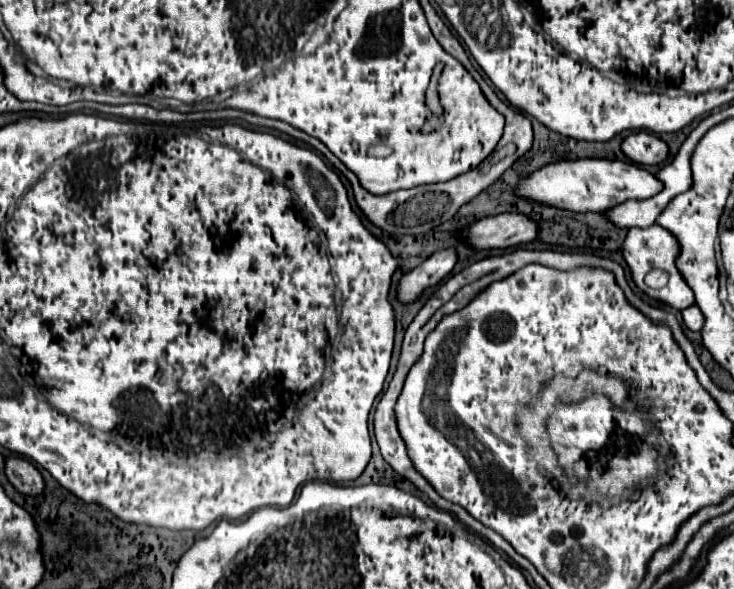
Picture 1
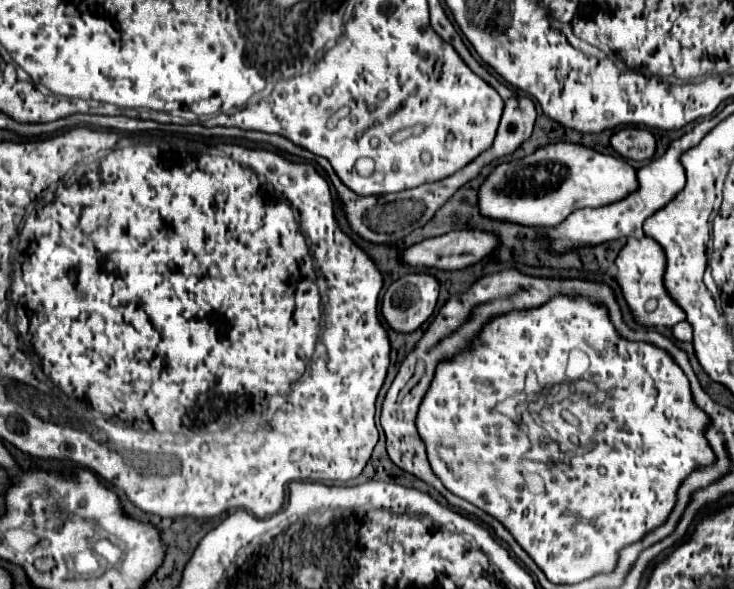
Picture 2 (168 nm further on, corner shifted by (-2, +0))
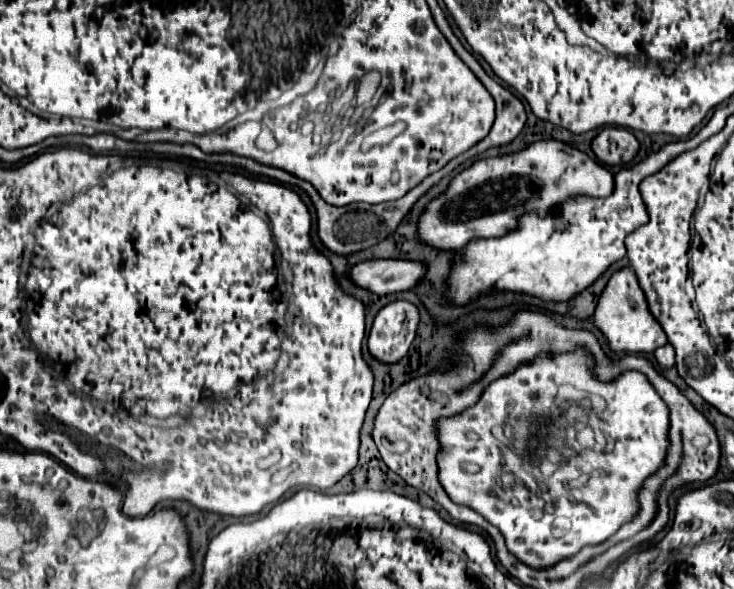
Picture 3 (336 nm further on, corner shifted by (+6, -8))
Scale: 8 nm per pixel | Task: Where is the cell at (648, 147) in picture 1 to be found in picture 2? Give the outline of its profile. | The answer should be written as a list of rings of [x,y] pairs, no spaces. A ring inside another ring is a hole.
[[[621,128],[611,136],[611,146],[627,160],[651,160],[655,154],[655,136],[645,128]]]

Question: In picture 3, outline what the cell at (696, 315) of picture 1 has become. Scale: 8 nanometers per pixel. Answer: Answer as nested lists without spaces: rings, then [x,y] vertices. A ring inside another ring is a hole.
[[[665,344],[663,348],[655,350],[655,360],[661,368],[671,368],[675,364],[675,350],[669,344]]]

